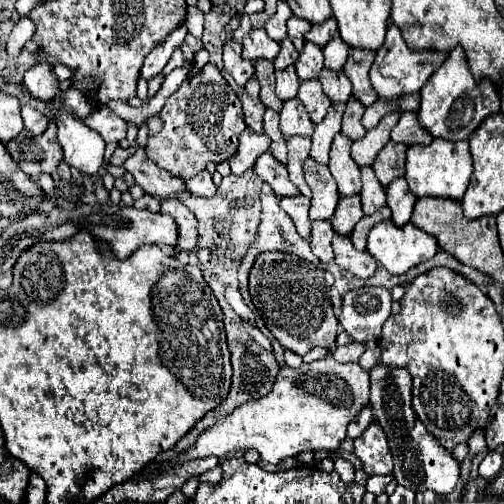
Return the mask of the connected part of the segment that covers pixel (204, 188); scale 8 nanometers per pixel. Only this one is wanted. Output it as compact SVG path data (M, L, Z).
M201 171L201 173L195 175L193 179L185 181L185 185L187 185L187 191L189 191L189 193L193 193L193 195L203 195L203 197L211 197L211 195L215 195L215 191L217 191L217 187L215 187L215 183L213 183L213 179L211 179L211 175L209 175L207 171Z

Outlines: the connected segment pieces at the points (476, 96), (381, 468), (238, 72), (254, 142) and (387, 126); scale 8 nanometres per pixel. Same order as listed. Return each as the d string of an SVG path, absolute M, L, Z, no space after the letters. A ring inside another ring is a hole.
M455 47L445 63L431 75L431 79L423 85L421 91L421 107L417 113L417 119L421 127L425 127L431 137L435 139L447 139L447 141L467 141L471 133L493 113L499 111L499 93L495 85L487 79L481 83L475 83L465 53L461 47Z
M375 419L365 429L361 437L355 439L353 453L363 463L363 471L367 475L389 475L393 471L393 457L387 443L387 435Z
M227 41L223 47L225 69L233 75L239 87L243 87L253 77L253 63L241 57L241 45L237 41Z
M245 129L239 135L237 153L229 159L231 173L233 175L241 175L247 169L253 169L255 161L259 159L259 155L263 155L265 151L269 151L269 145L271 145L271 139L267 139L265 133L257 135L257 133L251 133L249 129Z
M391 113L387 117L383 117L379 121L377 127L373 127L371 131L365 133L363 139L355 141L351 145L351 157L353 161L359 165L359 167L367 167L367 165L373 165L377 153L385 147L385 143L389 141L389 133L391 129L397 125L399 121L399 113Z

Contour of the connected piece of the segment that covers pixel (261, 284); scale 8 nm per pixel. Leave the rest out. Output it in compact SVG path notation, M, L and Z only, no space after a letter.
M281 251L259 255L249 273L249 291L255 307L261 311L265 327L285 349L297 355L305 355L313 347L331 349L335 345L337 317L331 307L331 287L333 275L327 269Z

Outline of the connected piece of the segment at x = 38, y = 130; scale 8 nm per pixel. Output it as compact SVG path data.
M23 107L23 123L25 123L25 127L33 133L33 135L41 135L45 129L47 129L47 123L49 123L49 119L43 115L43 113L39 113L37 109L31 109L31 107Z

